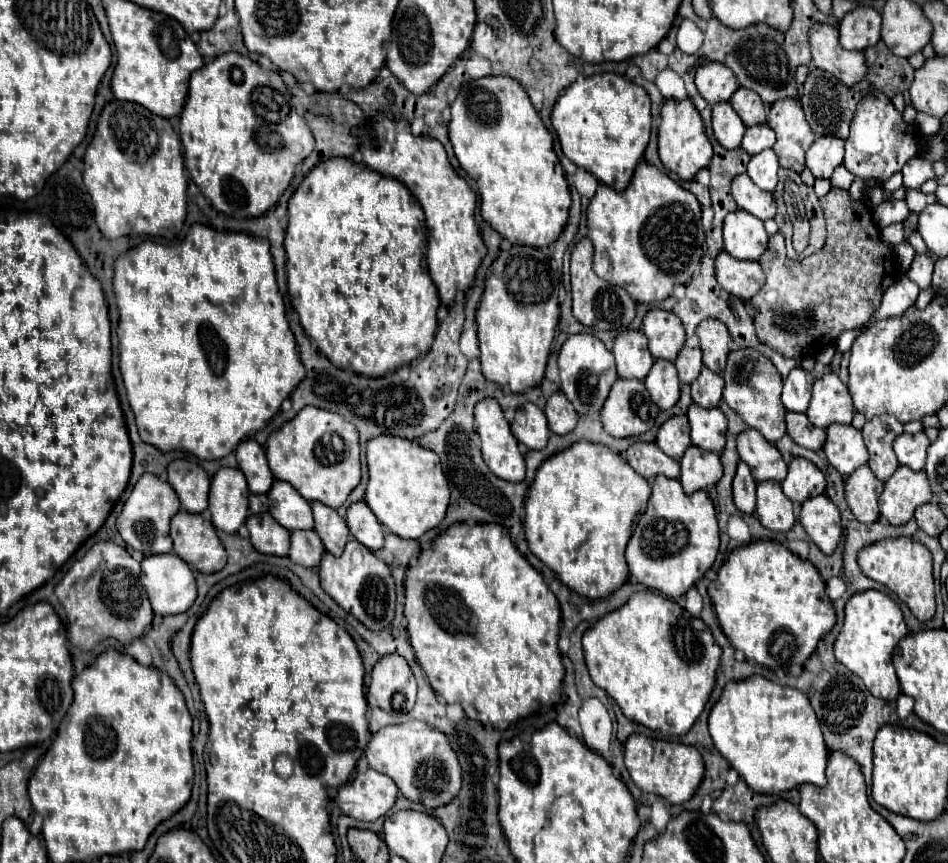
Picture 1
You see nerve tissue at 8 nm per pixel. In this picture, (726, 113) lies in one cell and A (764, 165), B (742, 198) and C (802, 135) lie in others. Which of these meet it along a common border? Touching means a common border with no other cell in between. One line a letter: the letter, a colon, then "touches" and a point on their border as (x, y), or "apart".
A: apart
B: apart
C: apart

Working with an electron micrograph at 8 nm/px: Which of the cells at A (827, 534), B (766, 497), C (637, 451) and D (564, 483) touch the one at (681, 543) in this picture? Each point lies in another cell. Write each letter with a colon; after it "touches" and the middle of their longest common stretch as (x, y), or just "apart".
A: apart
B: apart
C: touches (664, 475)
D: touches (633, 530)

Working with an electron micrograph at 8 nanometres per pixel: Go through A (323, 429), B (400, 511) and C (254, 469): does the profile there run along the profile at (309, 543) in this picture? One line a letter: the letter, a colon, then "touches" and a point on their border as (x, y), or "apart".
A: apart
B: apart
C: apart

